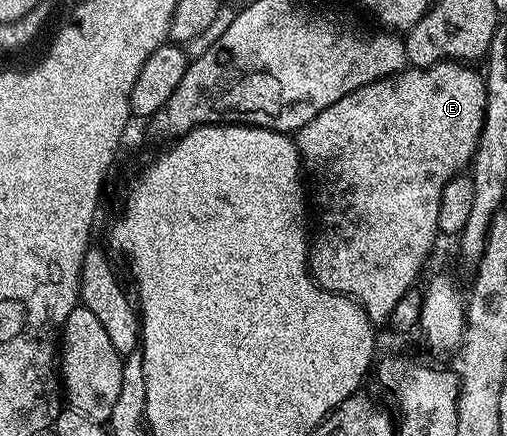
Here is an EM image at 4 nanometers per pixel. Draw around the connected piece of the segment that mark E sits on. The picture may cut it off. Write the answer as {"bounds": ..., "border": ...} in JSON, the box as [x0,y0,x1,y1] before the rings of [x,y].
{"bounds":[295,61,487,323],"border":[[[441,61],[437,65],[432,65],[426,69],[415,69],[406,67],[400,73],[392,73],[389,77],[380,77],[378,81],[367,83],[363,87],[359,87],[355,91],[351,91],[351,95],[343,95],[343,99],[339,99],[339,103],[331,103],[331,107],[327,107],[327,111],[319,111],[319,115],[315,115],[315,119],[311,119],[311,123],[307,123],[302,129],[298,129],[295,134],[297,142],[297,151],[301,154],[301,163],[304,172],[307,174],[308,180],[311,182],[311,201],[318,205],[321,210],[317,213],[317,225],[315,221],[315,228],[311,233],[311,240],[309,243],[309,271],[313,275],[313,280],[317,284],[323,286],[327,291],[332,293],[341,293],[344,297],[351,297],[362,309],[365,310],[369,320],[374,323],[385,323],[389,320],[389,313],[395,310],[395,305],[399,303],[399,299],[407,294],[409,289],[414,288],[418,284],[417,276],[421,273],[421,268],[425,265],[425,260],[429,257],[429,252],[433,249],[433,240],[439,237],[439,230],[437,228],[437,220],[439,219],[439,195],[443,193],[443,187],[447,187],[450,179],[458,176],[462,172],[461,169],[470,164],[473,160],[473,153],[477,150],[479,143],[479,135],[483,131],[483,123],[485,122],[485,108],[487,107],[487,95],[485,94],[485,78],[480,72],[476,73],[474,66],[469,63],[462,63],[460,61]]]}

